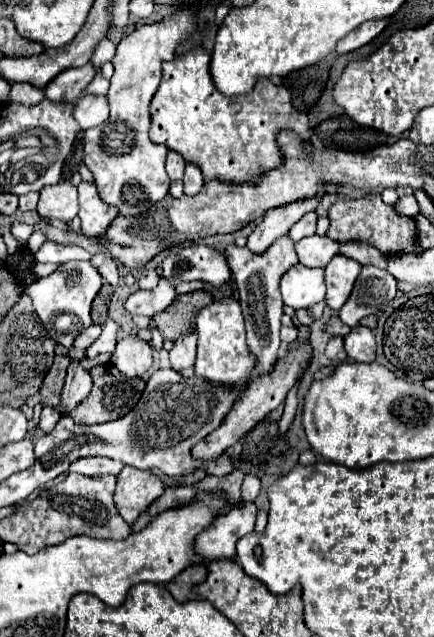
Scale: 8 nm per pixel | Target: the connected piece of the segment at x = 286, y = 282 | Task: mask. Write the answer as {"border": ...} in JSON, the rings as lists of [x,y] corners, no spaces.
{"border":[[[295,264],[291,270],[287,270],[287,274],[283,274],[279,286],[283,304],[291,306],[293,310],[311,308],[313,304],[325,300],[323,270],[319,268],[307,268],[303,264]]]}

